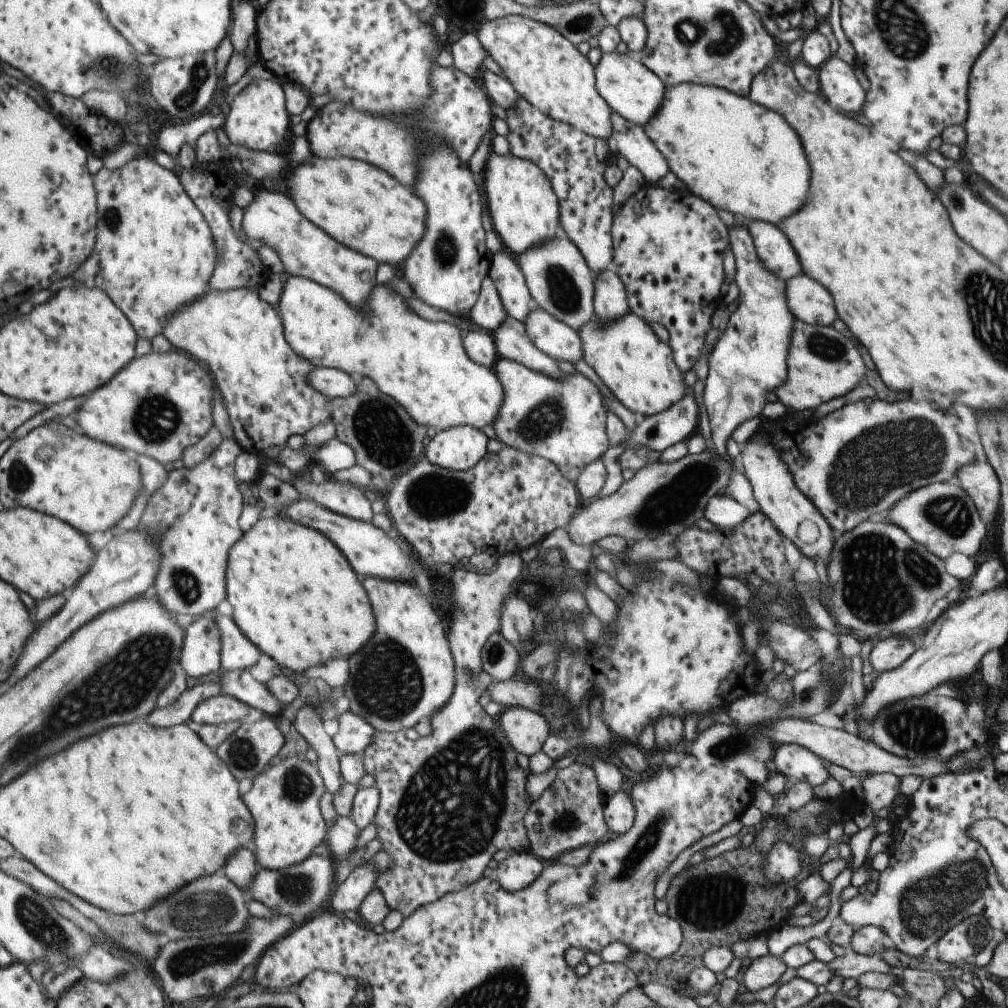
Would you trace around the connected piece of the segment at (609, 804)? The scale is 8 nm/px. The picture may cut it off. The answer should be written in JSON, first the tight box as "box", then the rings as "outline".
{"box":[602,789,634,834],"outline":[[[621,789],[605,800],[602,810],[609,830],[623,834],[634,821],[634,806],[631,797]]]}

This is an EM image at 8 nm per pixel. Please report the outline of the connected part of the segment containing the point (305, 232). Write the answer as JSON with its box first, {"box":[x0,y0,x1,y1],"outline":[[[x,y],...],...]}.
{"box":[240,183,375,306],"outline":[[[257,183],[252,201],[242,208],[240,228],[244,237],[259,240],[277,254],[283,266],[282,277],[303,277],[313,282],[321,282],[341,294],[340,297],[347,302],[357,302],[357,306],[361,306],[371,286],[375,284],[375,260],[331,240],[317,226],[301,218],[301,214],[293,206],[293,202],[285,198],[285,194],[267,192],[261,188],[261,184]]]}

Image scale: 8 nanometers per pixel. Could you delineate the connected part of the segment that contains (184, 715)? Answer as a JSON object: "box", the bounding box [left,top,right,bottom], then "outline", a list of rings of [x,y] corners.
{"box":[147,682,220,728],"outline":[[[207,682],[185,689],[169,706],[153,709],[147,714],[147,722],[151,726],[167,728],[175,725],[183,725],[192,713],[192,710],[202,700],[220,692],[218,683]]]}

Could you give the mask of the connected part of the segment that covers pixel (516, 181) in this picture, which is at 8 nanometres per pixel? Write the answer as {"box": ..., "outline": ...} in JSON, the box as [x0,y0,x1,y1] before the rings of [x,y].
{"box":[480,150,559,257],"outline":[[[490,150],[480,173],[481,193],[492,220],[492,230],[509,248],[513,257],[529,247],[548,241],[559,232],[558,204],[547,177],[532,162],[515,155],[499,155]]]}

